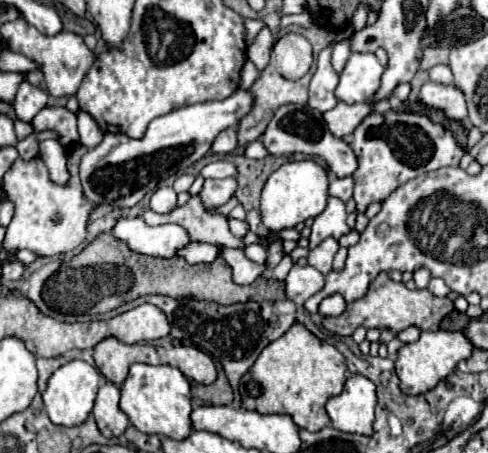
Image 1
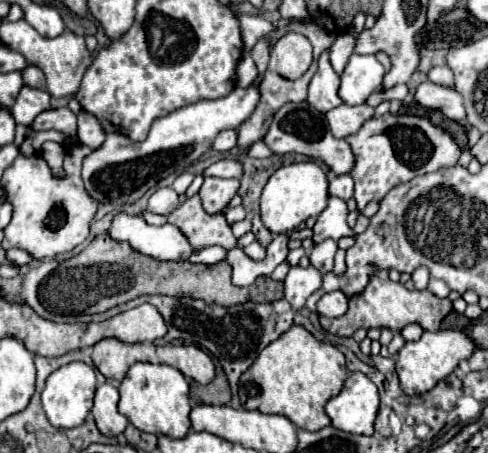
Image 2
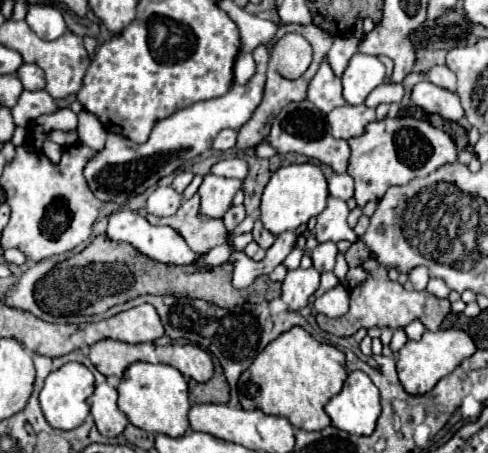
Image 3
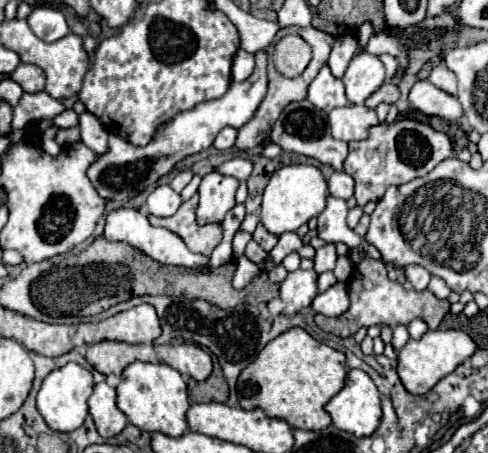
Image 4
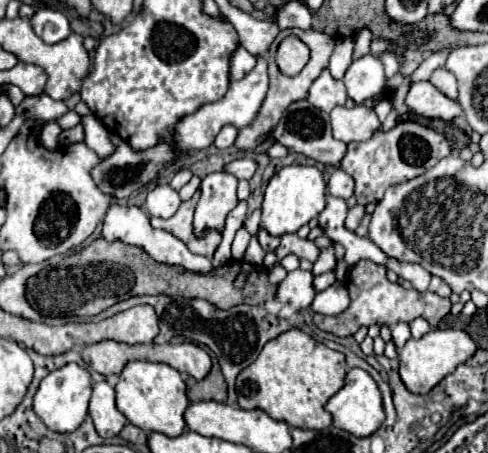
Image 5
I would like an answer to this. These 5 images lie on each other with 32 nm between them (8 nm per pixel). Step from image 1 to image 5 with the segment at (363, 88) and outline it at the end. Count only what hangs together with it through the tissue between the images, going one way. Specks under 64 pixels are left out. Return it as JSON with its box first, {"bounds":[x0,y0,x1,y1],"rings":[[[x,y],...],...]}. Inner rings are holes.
{"bounds":[344,54,386,104],"rings":[[[366,54],[350,64],[344,76],[344,86],[348,92],[348,98],[356,104],[362,104],[366,98],[372,98],[380,94],[386,86],[384,66],[378,56]]]}

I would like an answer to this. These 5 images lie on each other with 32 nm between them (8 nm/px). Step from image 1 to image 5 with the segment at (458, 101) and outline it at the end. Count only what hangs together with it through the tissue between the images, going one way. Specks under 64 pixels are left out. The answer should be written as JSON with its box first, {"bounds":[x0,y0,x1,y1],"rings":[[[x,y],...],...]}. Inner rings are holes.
{"bounds":[406,82,462,122],"rings":[[[416,82],[412,84],[406,104],[412,112],[426,116],[426,118],[442,118],[446,122],[452,122],[462,114],[460,102],[448,98],[442,94],[434,84],[430,82]]]}

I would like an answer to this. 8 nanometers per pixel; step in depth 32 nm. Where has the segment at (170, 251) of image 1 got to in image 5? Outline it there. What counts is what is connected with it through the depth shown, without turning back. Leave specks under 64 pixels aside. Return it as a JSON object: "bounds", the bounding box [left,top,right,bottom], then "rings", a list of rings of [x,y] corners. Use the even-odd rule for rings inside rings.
{"bounds":[102,206,212,272],"rings":[[[110,206],[106,212],[106,218],[104,218],[102,236],[106,240],[122,240],[126,244],[144,248],[148,256],[152,256],[156,262],[162,262],[162,264],[178,264],[178,266],[184,266],[186,270],[194,270],[194,272],[210,272],[212,270],[210,258],[192,254],[186,248],[186,244],[180,238],[176,238],[172,232],[152,228],[148,214],[138,206]]]}

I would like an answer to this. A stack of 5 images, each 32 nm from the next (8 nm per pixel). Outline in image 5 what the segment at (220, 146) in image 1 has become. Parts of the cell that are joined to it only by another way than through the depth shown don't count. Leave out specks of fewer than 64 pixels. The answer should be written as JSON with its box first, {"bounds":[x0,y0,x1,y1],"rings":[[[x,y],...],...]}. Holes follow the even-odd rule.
{"bounds":[214,126,238,150],"rings":[[[224,126],[224,128],[218,132],[218,136],[216,136],[216,140],[214,140],[214,146],[220,148],[220,150],[234,146],[236,134],[238,134],[236,128],[232,128],[232,126]]]}

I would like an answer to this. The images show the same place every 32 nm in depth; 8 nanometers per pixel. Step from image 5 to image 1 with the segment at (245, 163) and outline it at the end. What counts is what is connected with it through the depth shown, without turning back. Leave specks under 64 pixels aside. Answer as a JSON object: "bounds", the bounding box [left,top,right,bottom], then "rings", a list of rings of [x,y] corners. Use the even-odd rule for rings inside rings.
{"bounds":[200,160,236,178],"rings":[[[218,160],[218,162],[210,162],[200,170],[200,176],[204,178],[226,178],[226,176],[236,176],[236,168],[232,168],[230,162]]]}

